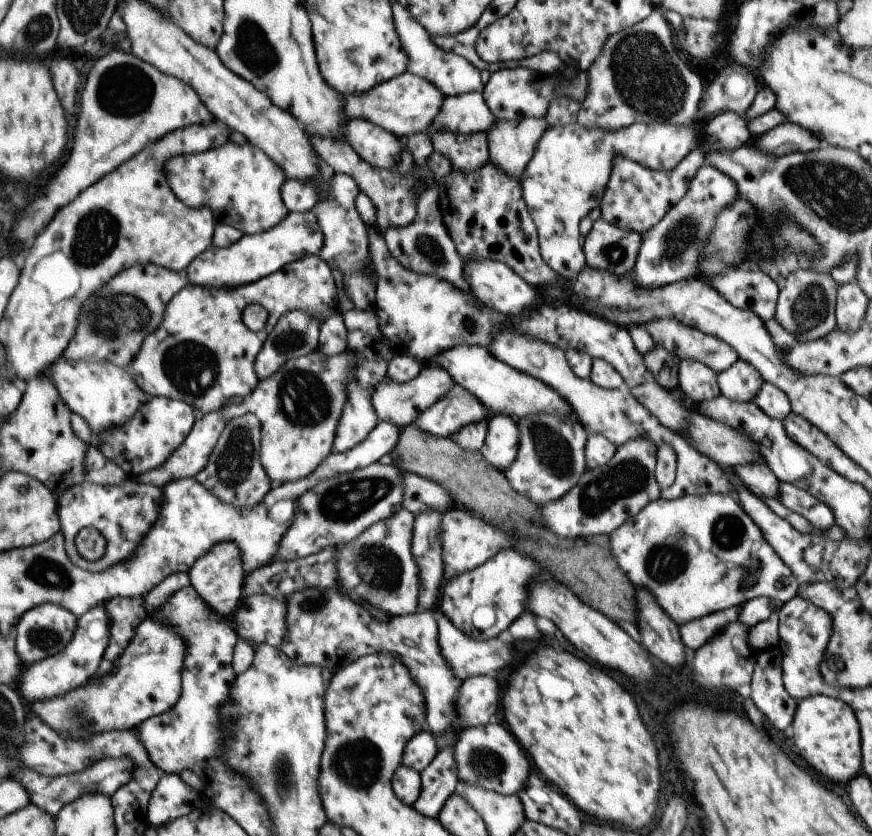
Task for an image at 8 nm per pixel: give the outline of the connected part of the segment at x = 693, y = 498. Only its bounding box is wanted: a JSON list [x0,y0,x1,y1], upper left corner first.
[608,494,798,627]

